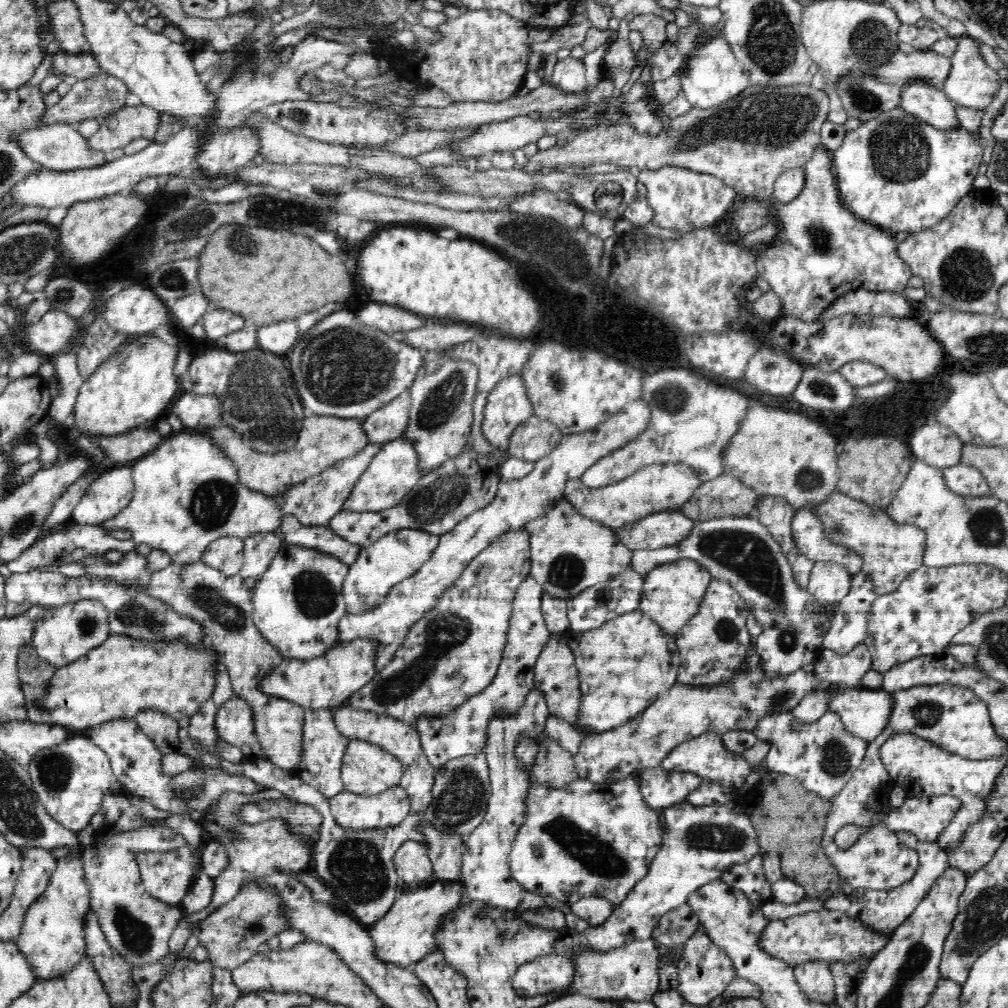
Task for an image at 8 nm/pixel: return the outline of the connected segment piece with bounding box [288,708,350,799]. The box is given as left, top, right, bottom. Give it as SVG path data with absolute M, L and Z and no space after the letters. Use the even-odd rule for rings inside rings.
M333 708L307 710L305 712L302 728L302 753L304 756L302 756L302 762L296 764L296 767L288 772L290 776L296 776L306 784L313 786L327 799L345 790L340 776L340 768L342 768L344 752L346 752L348 742L350 742L350 739L342 735L336 728L333 712Z

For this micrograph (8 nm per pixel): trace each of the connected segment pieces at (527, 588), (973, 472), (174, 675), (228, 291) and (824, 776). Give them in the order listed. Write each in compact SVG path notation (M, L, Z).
M532 576L524 578L517 588L513 600L512 616L506 634L506 646L494 680L482 692L471 696L462 707L448 716L440 718L418 718L414 727L420 735L422 749L428 761L442 768L448 760L472 755L485 750L488 723L494 717L513 715L524 708L525 696L534 688L534 666L548 642L551 632L546 627L541 609L542 585Z
M959 463L957 466L943 470L948 488L962 497L991 496L988 481L972 466Z
M111 633L106 642L92 648L76 662L55 670L41 699L38 699L36 704L26 703L27 719L38 724L82 730L108 721L132 719L140 712L152 709L177 721L180 718L191 718L199 712L204 701L213 695L215 664L220 660L220 654L208 643L192 648L181 640L145 642L124 634Z
M224 224L209 236L198 257L199 291L209 302L264 326L298 318L352 294L352 272L338 258L324 254L312 238L290 232Z
M790 711L763 716L754 728L759 740L771 744L765 758L767 768L797 778L806 790L830 800L860 766L869 742L850 734L838 714L826 712L815 723L800 723L792 714Z

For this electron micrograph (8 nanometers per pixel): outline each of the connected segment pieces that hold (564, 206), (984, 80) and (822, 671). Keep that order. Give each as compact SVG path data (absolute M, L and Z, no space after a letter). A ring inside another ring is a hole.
M534 189L522 193L509 205L511 211L525 215L552 218L565 228L580 228L584 210L570 201L559 200L555 192L548 189Z
M966 35L958 40L956 52L950 57L948 79L942 89L955 105L960 104L972 110L984 110L998 95L1001 87L997 72L984 62L979 51L980 45L980 41Z
M862 641L845 655L822 648L812 665L815 677L820 680L842 688L860 688L862 677L871 669L871 664L870 652L865 641Z

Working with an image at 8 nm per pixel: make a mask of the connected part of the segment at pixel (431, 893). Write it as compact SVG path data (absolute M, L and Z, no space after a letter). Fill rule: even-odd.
M437 879L420 884L416 889L400 892L394 900L393 908L381 920L368 927L374 941L376 958L406 969L430 955L436 948L438 928L442 926L444 918L462 904L463 894L464 886L460 880L448 882Z

